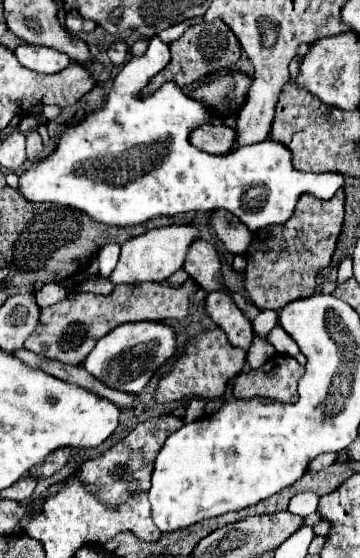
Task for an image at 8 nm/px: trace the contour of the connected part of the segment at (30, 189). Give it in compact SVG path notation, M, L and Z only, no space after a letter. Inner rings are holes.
M152 37L152 39L150 39L150 45L148 45L148 51L146 51L142 57L132 57L132 59L120 69L120 73L118 73L116 79L114 79L114 85L110 87L106 105L100 107L100 109L96 109L96 111L92 111L92 113L88 113L82 121L78 121L78 123L66 127L64 133L62 133L60 143L58 143L56 149L54 149L54 153L28 165L26 172L20 175L20 179L18 179L18 187L16 187L18 193L20 193L26 201L30 201L30 203L44 203L44 201L48 201L48 203L60 203L60 205L76 207L76 209L88 213L94 221L104 223L104 225L110 225L110 227L112 227L112 225L116 225L116 227L128 227L128 225L146 223L148 219L158 217L158 215L178 215L178 213L188 213L188 211L210 213L210 211L216 209L216 207L228 207L228 211L230 211L232 215L236 215L250 231L258 231L258 229L264 229L264 227L268 227L268 225L282 225L282 223L286 223L286 221L290 219L290 215L292 215L292 211L294 211L294 207L296 207L300 195L308 193L308 195L314 195L316 199L328 201L328 199L332 199L336 191L344 185L344 177L342 177L340 173L306 173L306 171L296 171L296 169L292 167L290 151L288 151L284 145L274 143L274 141L270 141L270 139L266 139L266 141L262 141L262 143L238 147L236 151L230 151L230 153L226 153L226 155L210 155L210 153L204 153L204 151L192 147L192 145L188 143L188 133L190 133L192 129L208 122L215 125L230 125L230 123L234 123L234 119L216 119L214 114L209 109L206 109L202 103L186 95L184 89L176 87L176 83L164 83L160 89L152 91L150 95L142 95L142 89L150 83L150 79L152 79L154 75L158 75L158 73L170 63L170 59L172 59L172 57L170 57L168 45L166 45L160 37Z

